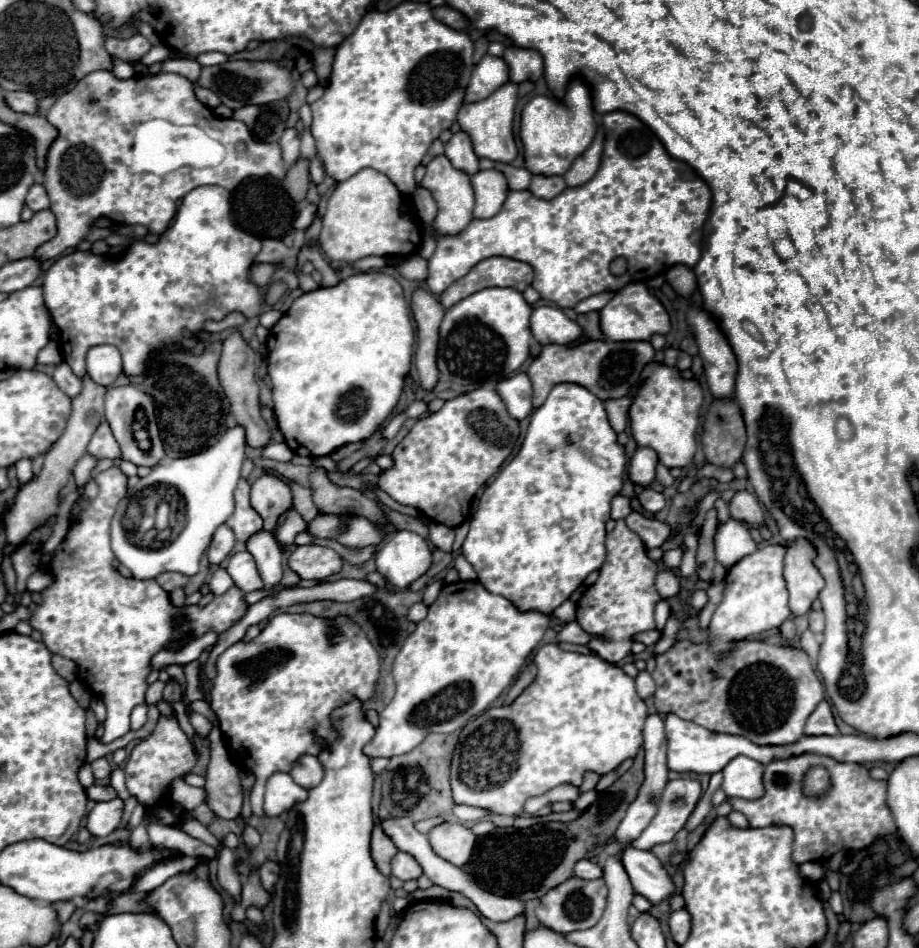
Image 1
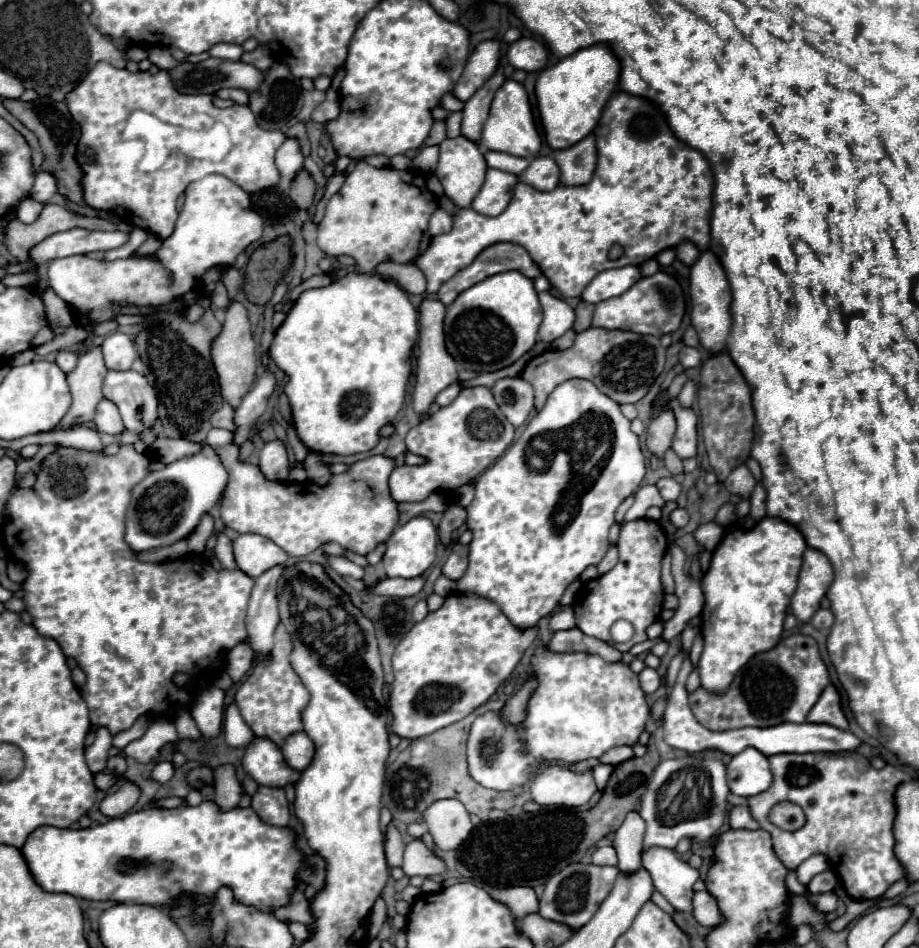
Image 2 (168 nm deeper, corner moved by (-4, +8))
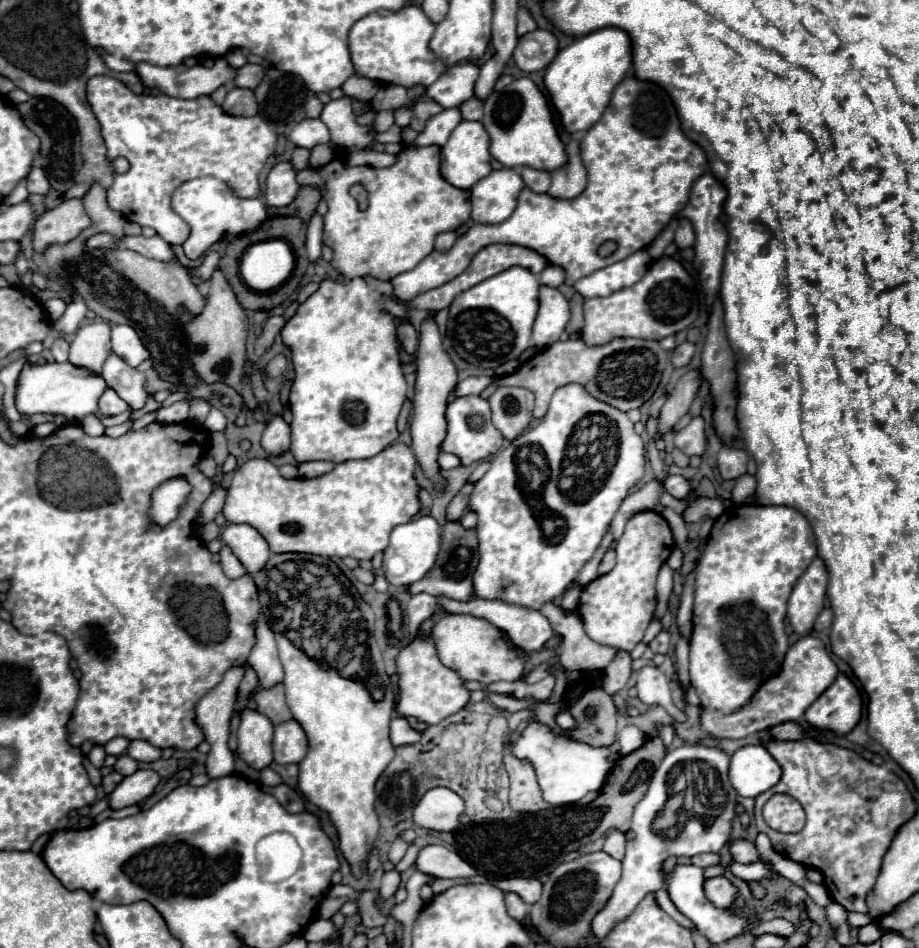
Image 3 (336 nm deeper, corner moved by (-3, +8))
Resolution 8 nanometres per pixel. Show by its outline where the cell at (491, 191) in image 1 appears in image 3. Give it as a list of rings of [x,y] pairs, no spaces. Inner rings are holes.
[[[515,169],[491,171],[471,187],[471,219],[481,225],[503,223],[515,211],[523,187],[523,179]]]

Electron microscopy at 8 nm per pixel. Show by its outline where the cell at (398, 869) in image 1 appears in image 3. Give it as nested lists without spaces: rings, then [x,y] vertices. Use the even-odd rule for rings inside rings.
[[[427,845],[419,851],[415,867],[433,877],[473,877],[477,871],[455,851],[443,845]]]

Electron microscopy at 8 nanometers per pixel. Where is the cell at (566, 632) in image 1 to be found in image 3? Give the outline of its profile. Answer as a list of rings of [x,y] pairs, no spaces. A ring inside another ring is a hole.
[[[439,597],[439,605],[443,605],[445,609],[451,609],[453,613],[471,613],[471,615],[477,615],[477,617],[483,617],[483,619],[491,621],[493,625],[503,629],[517,647],[527,649],[527,651],[539,651],[543,647],[543,643],[553,635],[551,623],[537,609],[529,609],[529,607],[523,607],[523,605],[511,605],[511,603],[505,603],[505,601],[489,601],[489,599],[479,599],[479,597],[471,599],[467,603],[451,601],[447,597]]]

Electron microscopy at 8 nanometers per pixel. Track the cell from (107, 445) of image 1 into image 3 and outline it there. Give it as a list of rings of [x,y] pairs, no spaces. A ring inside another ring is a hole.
[[[107,389],[103,393],[103,397],[99,399],[99,413],[101,415],[119,415],[125,409],[127,409],[127,403],[113,389]]]

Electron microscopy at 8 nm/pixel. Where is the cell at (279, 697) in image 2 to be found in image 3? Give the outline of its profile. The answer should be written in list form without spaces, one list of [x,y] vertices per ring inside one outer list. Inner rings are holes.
[[[277,685],[275,689],[257,691],[255,693],[255,701],[257,701],[259,713],[267,713],[267,717],[271,717],[271,721],[275,725],[291,719],[291,711],[287,709],[287,703],[285,703],[283,685]]]

